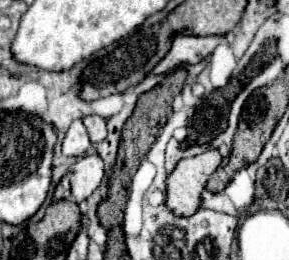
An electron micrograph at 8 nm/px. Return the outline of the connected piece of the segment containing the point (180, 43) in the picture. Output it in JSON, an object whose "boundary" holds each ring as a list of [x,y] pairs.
{"boundary":[[[179,34],[173,38],[173,44],[165,58],[153,68],[153,74],[165,74],[183,64],[203,62],[219,44],[227,44],[227,36],[187,36]]]}

